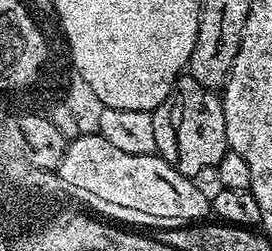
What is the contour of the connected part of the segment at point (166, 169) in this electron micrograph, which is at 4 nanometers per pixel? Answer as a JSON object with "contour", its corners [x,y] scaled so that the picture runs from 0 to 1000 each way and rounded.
{"contour":[[[368,526],[301,530],[261,558],[206,685],[221,713],[235,713],[235,729],[250,729],[257,753],[301,785],[309,809],[353,825],[360,853],[419,888],[467,880],[478,896],[551,896],[555,916],[643,912],[665,896],[754,884],[779,849],[776,789],[765,769],[757,785],[754,761],[724,737],[732,725],[717,709],[662,697],[662,681],[647,681],[647,665],[610,645],[592,618],[460,614],[375,546]]]}

